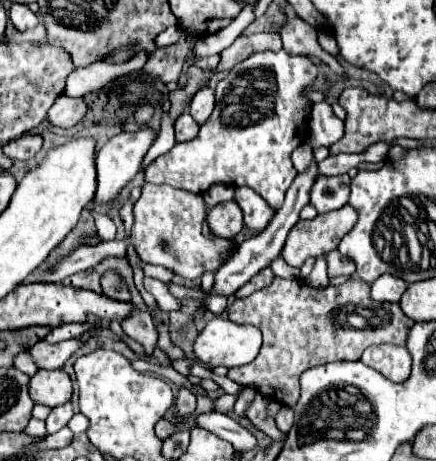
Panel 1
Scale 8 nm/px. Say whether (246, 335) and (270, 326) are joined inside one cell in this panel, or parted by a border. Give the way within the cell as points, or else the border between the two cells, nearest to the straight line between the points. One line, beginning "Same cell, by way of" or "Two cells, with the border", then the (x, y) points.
Two cells, with the border (229, 319), (239, 325), (255, 326), (262, 333), (262, 345), (257, 357), (248, 365), (229, 368)

